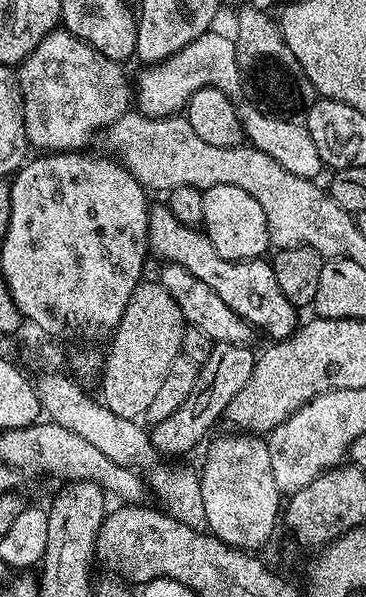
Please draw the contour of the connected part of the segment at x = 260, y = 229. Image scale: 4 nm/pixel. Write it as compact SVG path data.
M219 184L215 188L207 188L203 192L203 229L205 235L211 240L211 244L215 248L215 252L219 256L223 256L227 260L235 260L242 262L248 258L260 258L266 252L265 249L270 249L271 243L269 240L269 233L267 232L267 216L263 216L263 208L259 208L259 200L255 200L255 196L247 196L247 192L243 192L243 188L235 188L231 184Z

